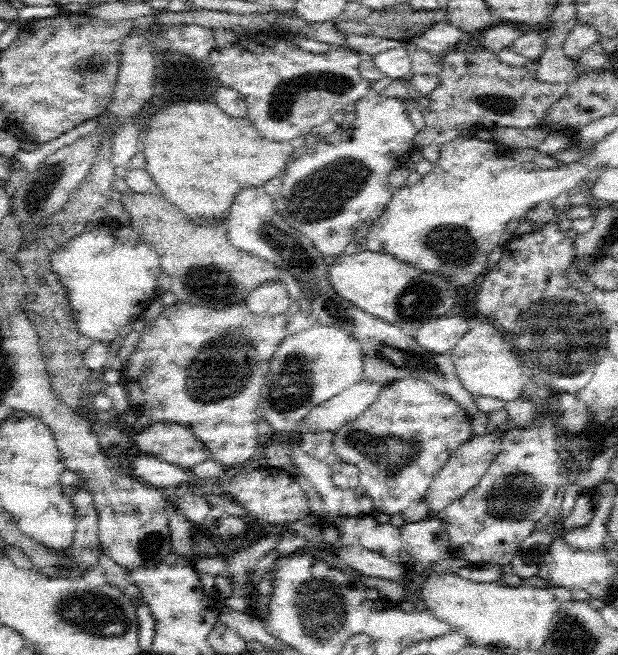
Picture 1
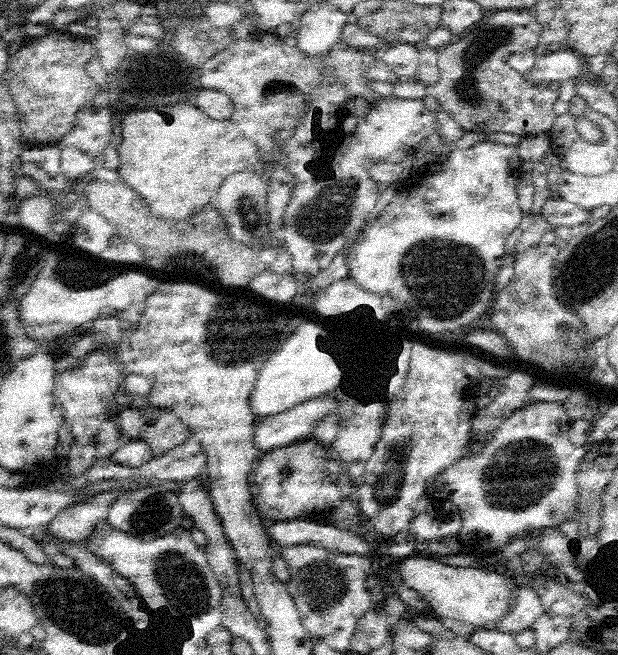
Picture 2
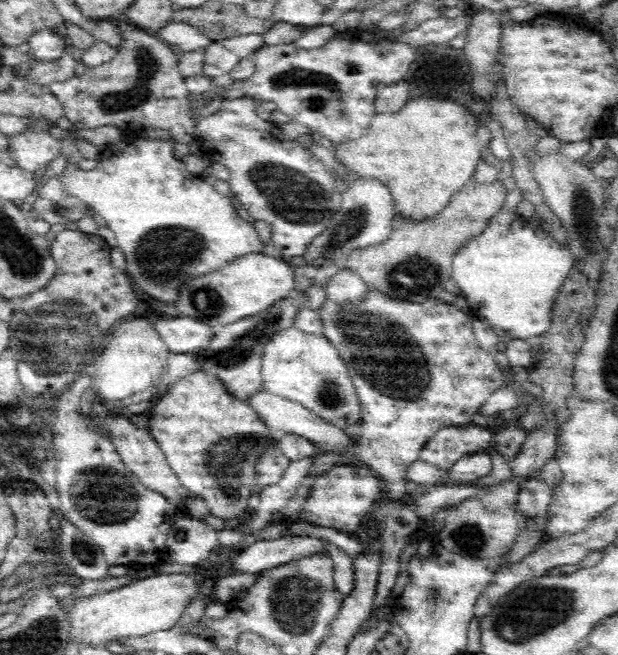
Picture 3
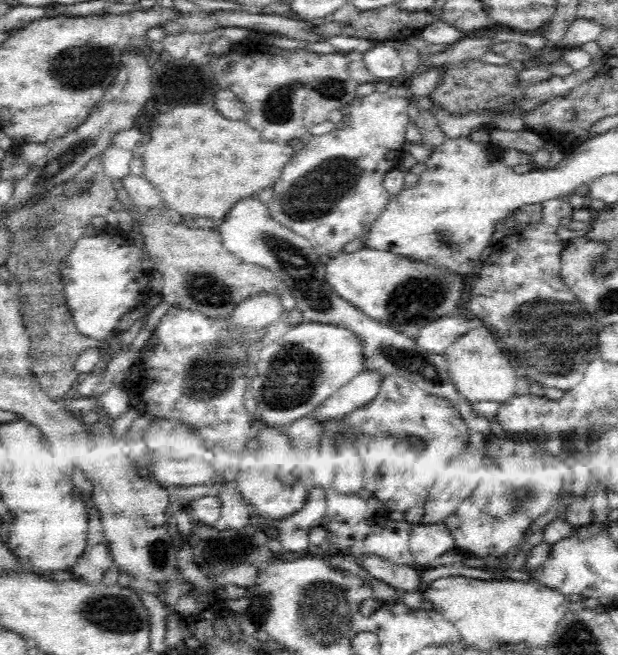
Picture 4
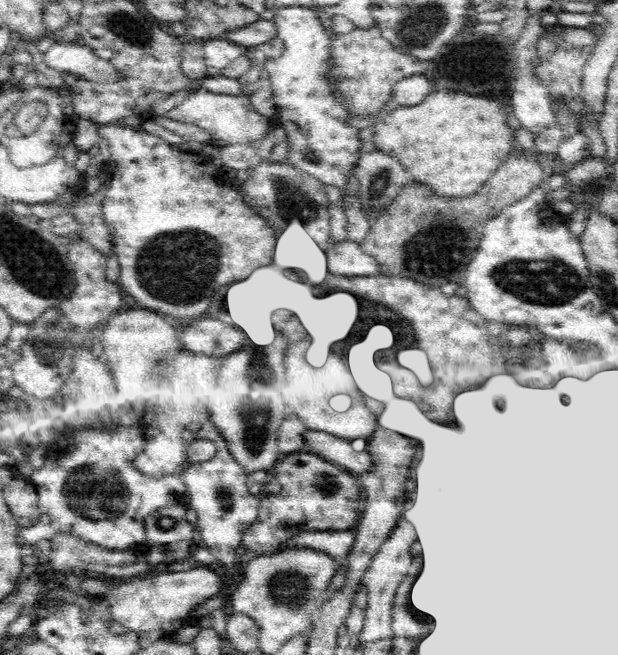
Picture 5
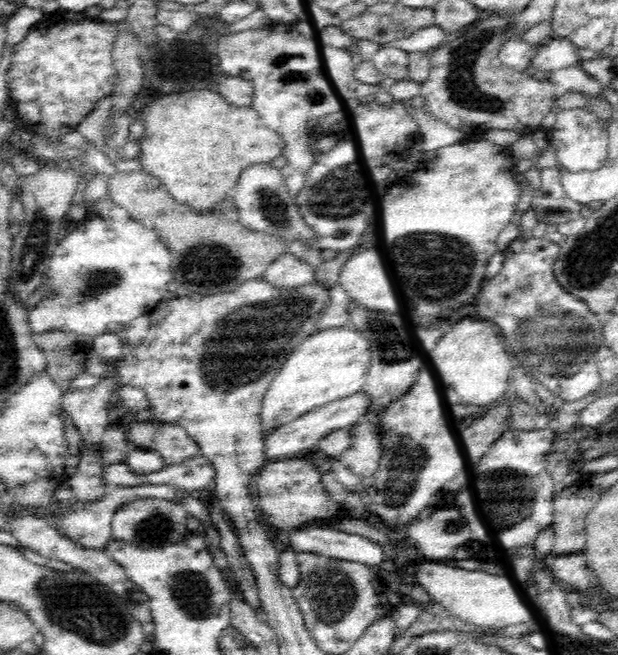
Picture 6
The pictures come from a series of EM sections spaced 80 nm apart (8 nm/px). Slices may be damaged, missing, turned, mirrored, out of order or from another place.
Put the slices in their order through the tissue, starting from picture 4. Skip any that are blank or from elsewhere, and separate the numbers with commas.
4, 1, 3, 6, 2, 5

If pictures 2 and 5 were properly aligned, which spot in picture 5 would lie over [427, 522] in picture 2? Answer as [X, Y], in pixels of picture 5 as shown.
[186, 532]

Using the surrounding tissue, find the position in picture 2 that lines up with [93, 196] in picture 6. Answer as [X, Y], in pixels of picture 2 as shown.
[83, 215]

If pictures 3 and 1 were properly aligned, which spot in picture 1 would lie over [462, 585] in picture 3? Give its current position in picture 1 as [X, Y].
[155, 585]

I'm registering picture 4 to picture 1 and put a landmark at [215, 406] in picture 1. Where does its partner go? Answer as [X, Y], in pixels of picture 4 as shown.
[208, 406]

